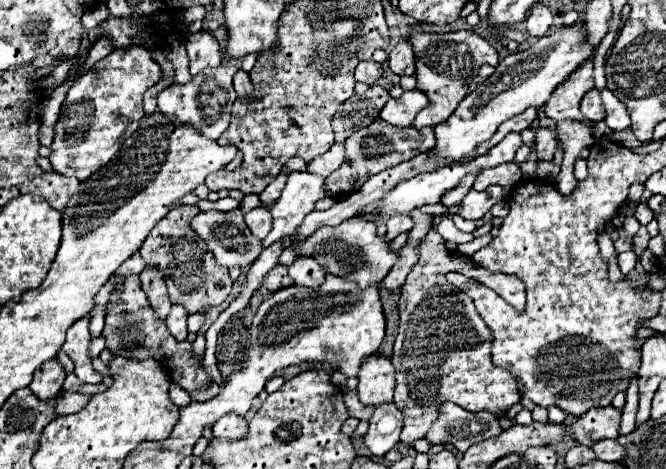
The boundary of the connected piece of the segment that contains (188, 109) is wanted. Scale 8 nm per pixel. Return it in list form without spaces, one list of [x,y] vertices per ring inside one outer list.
[[[220,64],[218,68],[206,68],[198,76],[194,76],[188,84],[172,84],[158,94],[158,110],[170,118],[174,124],[192,124],[204,136],[218,140],[220,134],[230,124],[230,110],[236,100],[236,92],[232,88],[232,76],[236,74],[236,66]]]

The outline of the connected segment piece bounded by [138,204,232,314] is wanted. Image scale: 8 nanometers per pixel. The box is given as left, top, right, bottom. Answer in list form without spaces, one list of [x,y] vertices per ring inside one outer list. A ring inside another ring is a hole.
[[[176,206],[166,214],[166,220],[160,220],[150,236],[140,246],[140,256],[144,258],[146,266],[158,270],[166,280],[166,288],[170,294],[172,304],[180,304],[186,308],[188,314],[202,312],[212,306],[220,306],[228,294],[232,292],[232,280],[228,276],[228,268],[216,264],[208,244],[192,230],[190,222],[200,212],[196,206]]]

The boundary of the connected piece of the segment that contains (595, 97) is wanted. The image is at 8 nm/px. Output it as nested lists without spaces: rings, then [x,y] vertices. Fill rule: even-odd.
[[[592,88],[590,92],[586,92],[586,96],[582,98],[582,104],[580,104],[580,112],[584,118],[592,120],[592,122],[600,122],[606,112],[602,108],[602,100],[600,100],[600,92],[596,88]]]

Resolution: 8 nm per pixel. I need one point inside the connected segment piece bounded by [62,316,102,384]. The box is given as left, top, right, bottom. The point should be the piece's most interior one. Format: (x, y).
(76, 346)

